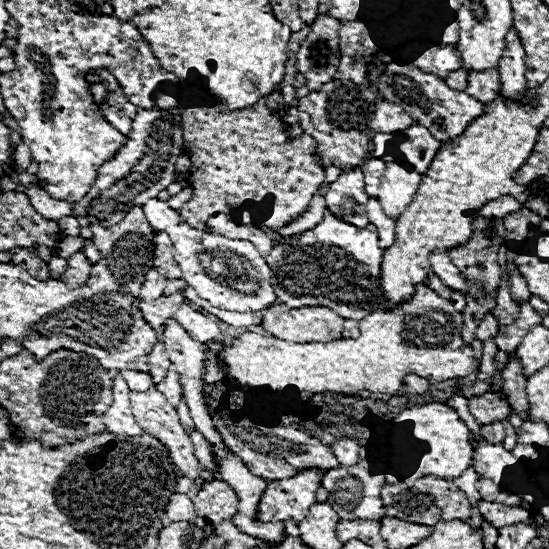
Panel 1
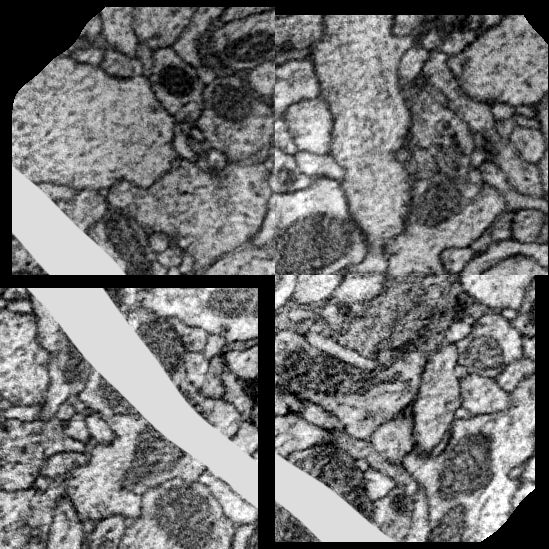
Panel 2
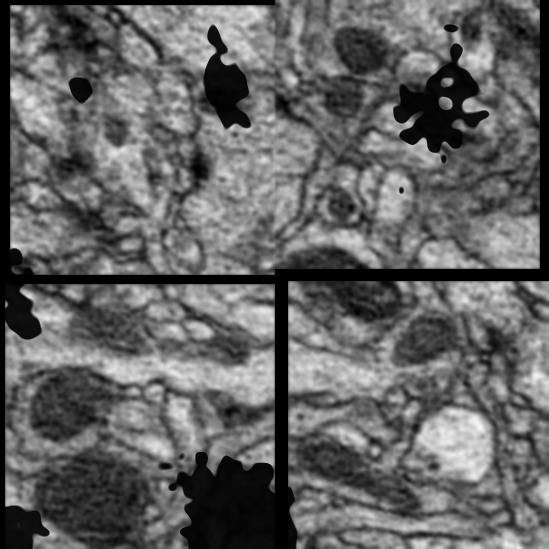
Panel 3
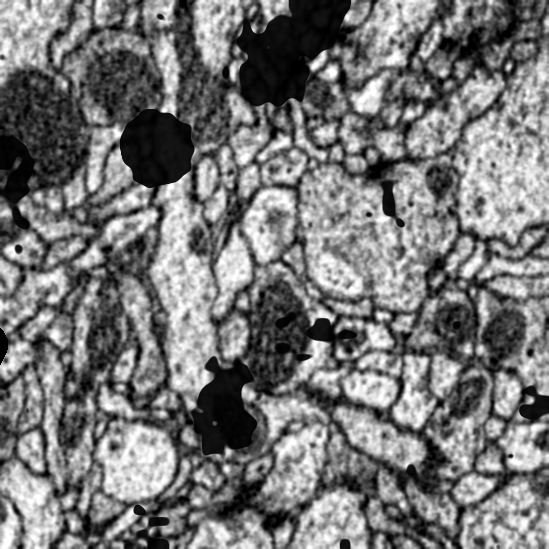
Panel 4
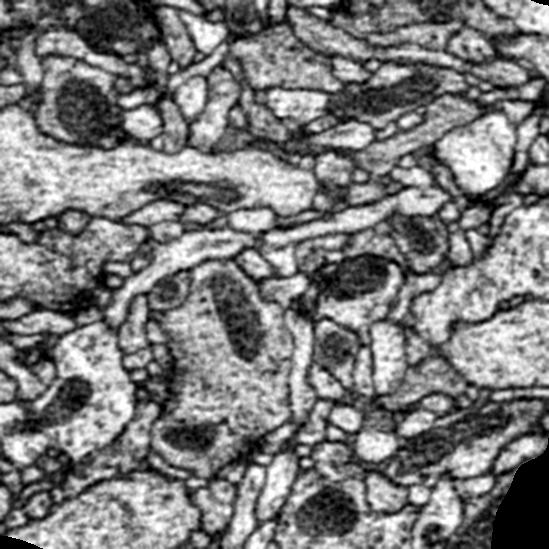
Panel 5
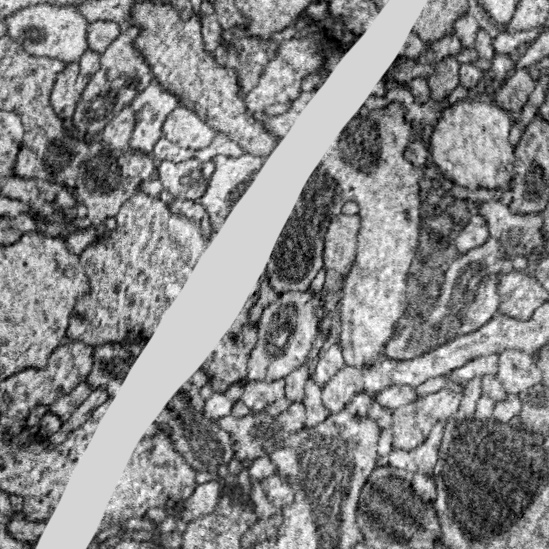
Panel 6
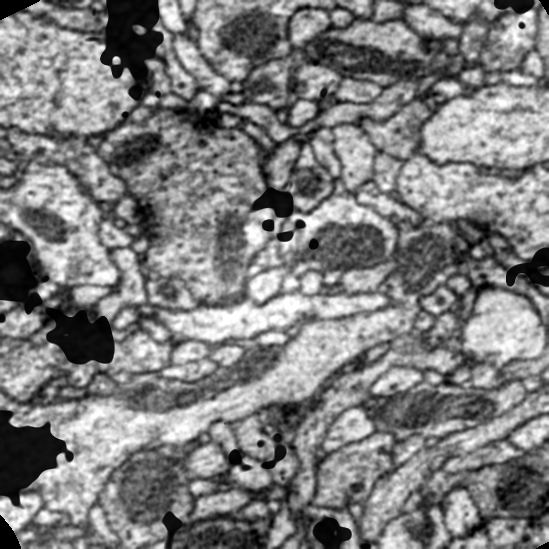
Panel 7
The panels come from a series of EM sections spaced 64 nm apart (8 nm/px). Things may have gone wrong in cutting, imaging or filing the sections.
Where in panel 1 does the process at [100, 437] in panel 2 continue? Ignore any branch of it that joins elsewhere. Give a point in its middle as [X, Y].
[77, 274]

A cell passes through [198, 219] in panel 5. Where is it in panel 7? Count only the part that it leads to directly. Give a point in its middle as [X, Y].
[226, 356]

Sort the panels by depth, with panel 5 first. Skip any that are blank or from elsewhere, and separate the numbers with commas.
5, 7, 3, 4, 6, 1, 2

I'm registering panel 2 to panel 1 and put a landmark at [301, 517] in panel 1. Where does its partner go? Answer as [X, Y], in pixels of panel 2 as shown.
[465, 403]

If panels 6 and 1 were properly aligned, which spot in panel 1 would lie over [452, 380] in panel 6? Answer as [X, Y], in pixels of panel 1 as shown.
[197, 448]

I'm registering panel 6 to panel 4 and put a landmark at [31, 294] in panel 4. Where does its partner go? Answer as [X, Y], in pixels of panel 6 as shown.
[529, 330]

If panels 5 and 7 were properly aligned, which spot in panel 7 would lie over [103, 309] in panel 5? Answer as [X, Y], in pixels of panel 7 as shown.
[102, 296]

